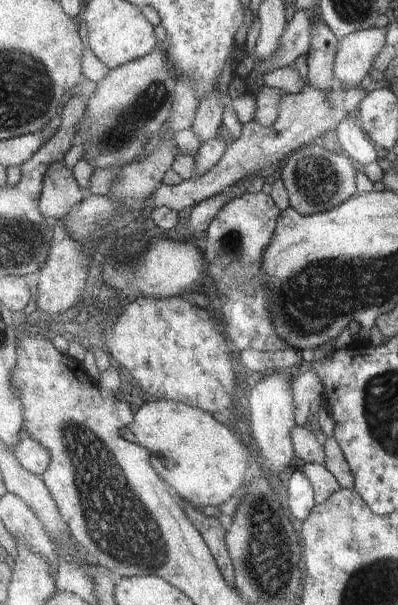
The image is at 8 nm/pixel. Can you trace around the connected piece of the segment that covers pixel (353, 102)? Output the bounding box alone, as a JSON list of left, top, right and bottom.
[149,84,372,211]

